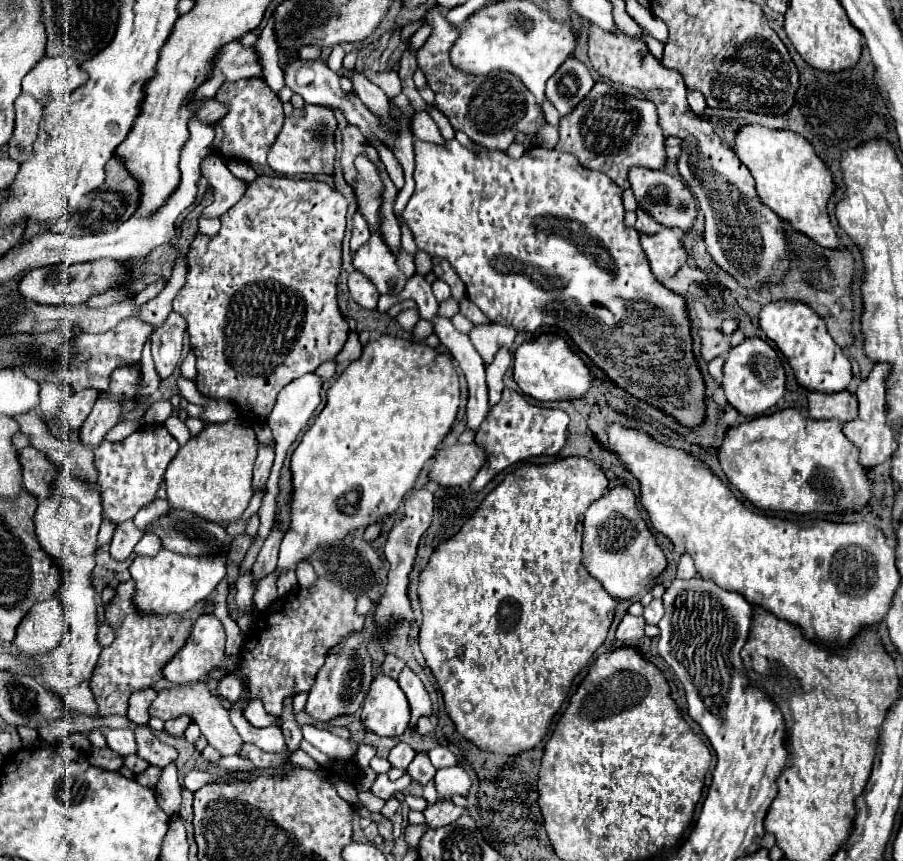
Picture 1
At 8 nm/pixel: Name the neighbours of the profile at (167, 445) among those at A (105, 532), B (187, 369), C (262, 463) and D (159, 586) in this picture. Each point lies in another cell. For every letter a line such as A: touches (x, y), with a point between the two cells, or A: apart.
A: touches (109, 520)
B: apart
C: apart
D: apart

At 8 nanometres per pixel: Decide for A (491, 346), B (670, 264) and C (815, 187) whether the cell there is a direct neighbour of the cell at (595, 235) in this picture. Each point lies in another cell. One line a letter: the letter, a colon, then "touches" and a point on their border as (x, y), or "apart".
A: touches (506, 325)
B: touches (647, 259)
C: apart

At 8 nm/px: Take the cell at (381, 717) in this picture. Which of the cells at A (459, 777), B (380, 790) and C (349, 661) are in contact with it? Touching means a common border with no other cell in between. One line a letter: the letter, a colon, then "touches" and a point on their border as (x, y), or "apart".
A: apart
B: apart
C: touches (367, 692)

